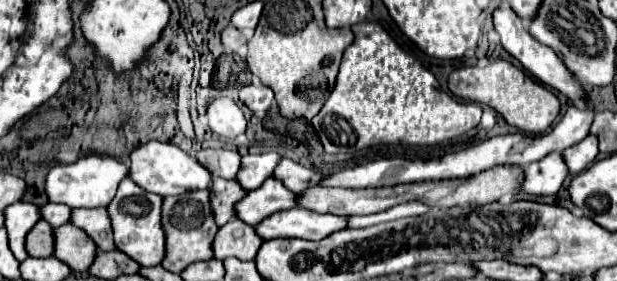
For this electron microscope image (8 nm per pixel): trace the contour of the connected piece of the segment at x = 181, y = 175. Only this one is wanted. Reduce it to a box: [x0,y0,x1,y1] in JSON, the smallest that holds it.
[129,141,213,197]

